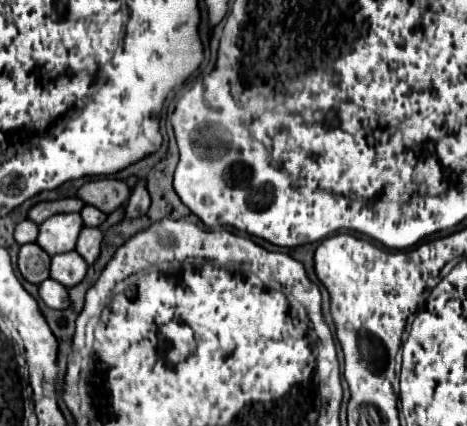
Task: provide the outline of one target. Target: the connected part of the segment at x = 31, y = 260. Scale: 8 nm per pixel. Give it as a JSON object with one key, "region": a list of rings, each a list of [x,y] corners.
{"region":[[[25,244],[19,252],[19,272],[31,284],[41,284],[49,278],[51,256],[37,244]]]}

